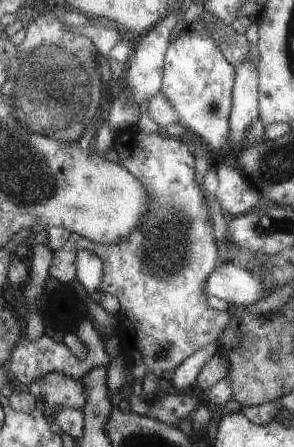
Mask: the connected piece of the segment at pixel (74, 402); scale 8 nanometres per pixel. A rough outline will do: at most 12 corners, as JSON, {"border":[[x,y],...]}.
{"border":[[48,372],[27,385],[50,422],[66,408],[80,409],[79,379]]}

